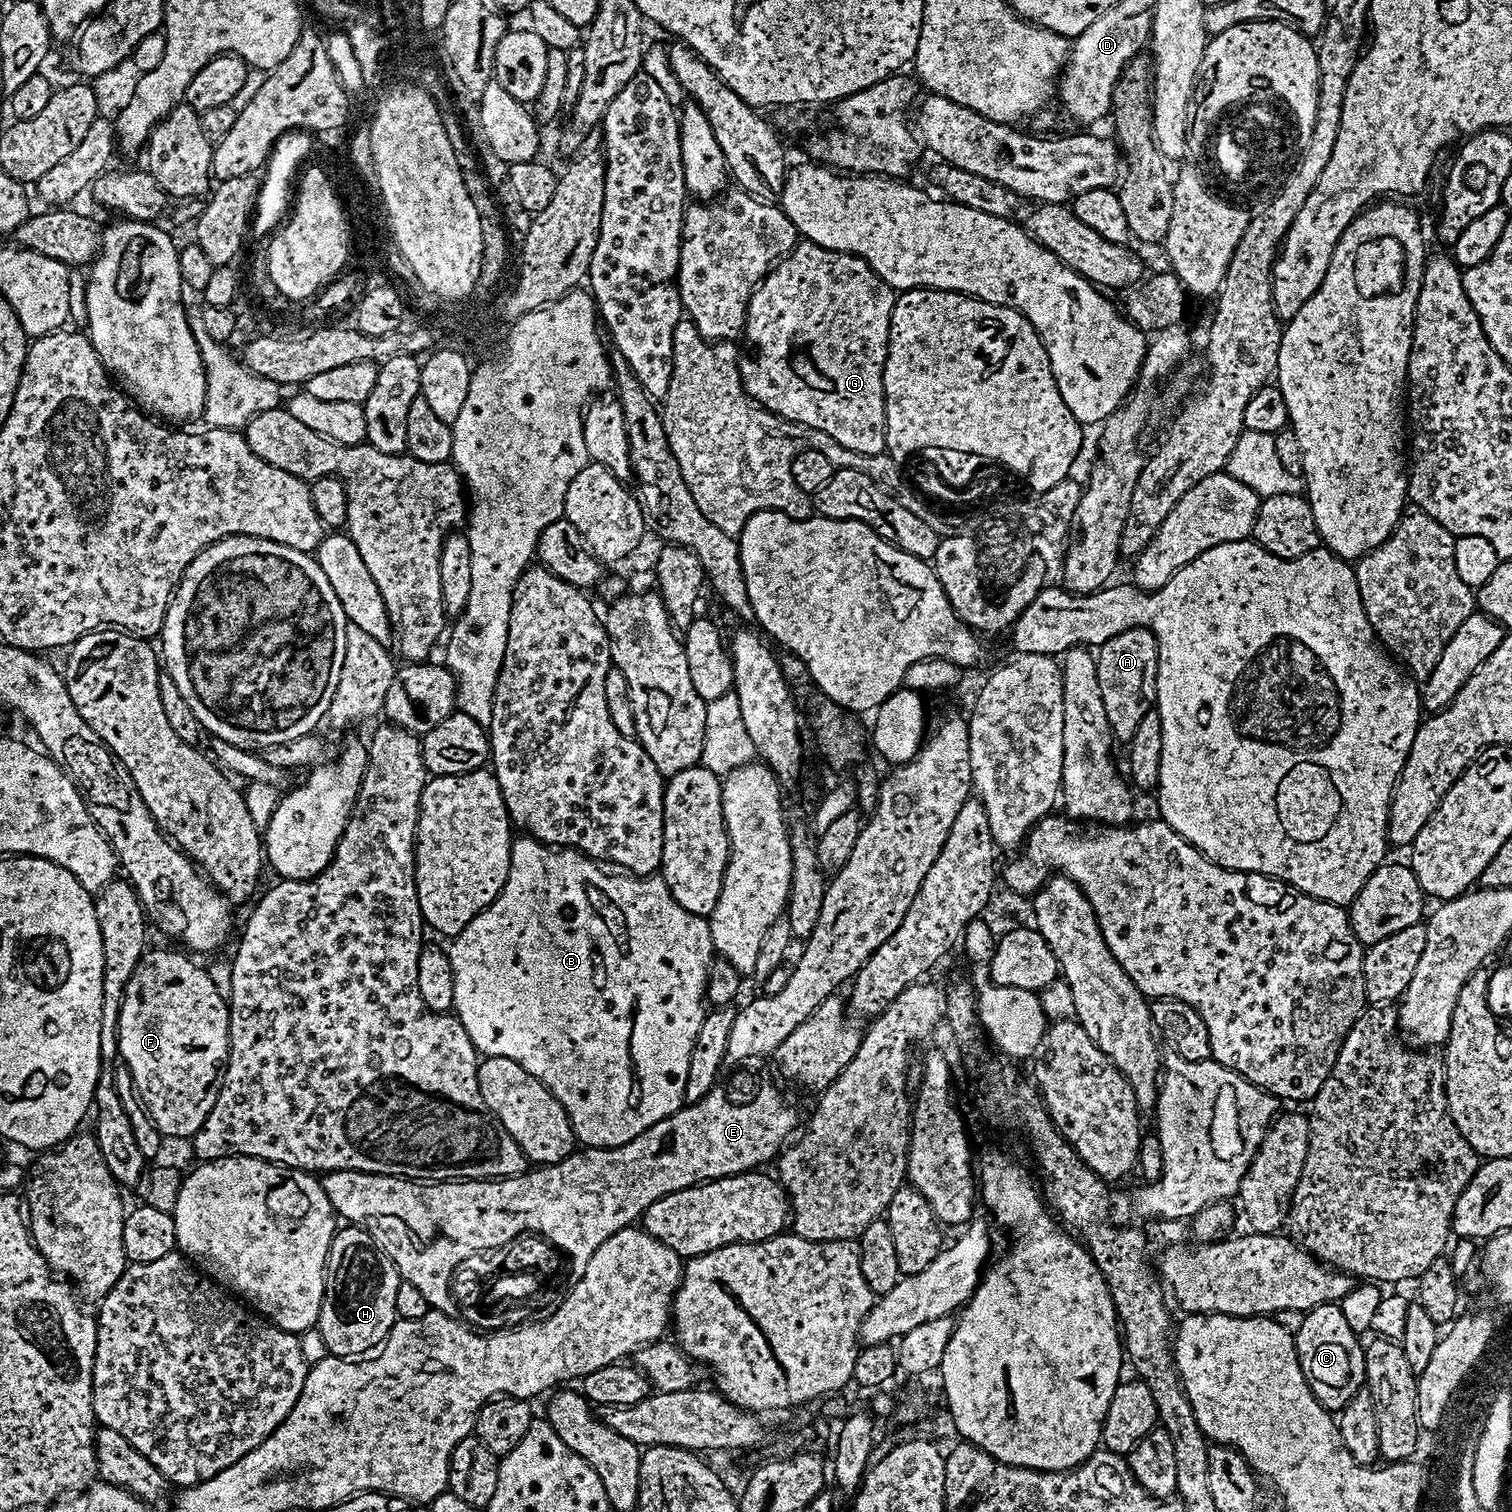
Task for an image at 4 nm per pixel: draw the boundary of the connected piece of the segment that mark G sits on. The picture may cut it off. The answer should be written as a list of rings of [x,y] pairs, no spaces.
[[[800,242],[783,258],[776,261],[771,272],[756,286],[751,298],[748,299],[748,314],[744,317],[744,353],[738,356],[740,383],[745,392],[761,409],[769,408],[796,424],[805,424],[813,428],[814,433],[829,436],[835,443],[846,450],[857,452],[862,456],[878,456],[885,451],[884,447],[884,363],[888,349],[888,331],[890,330],[890,314],[894,303],[893,289],[882,284],[876,272],[865,260],[852,256],[849,252],[832,252],[828,248],[820,248],[817,244]]]

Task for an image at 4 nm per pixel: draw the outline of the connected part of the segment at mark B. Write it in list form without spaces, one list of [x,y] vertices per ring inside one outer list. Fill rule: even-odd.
[[[520,838],[513,839],[512,857],[510,858],[510,866],[508,867],[508,881],[504,883],[504,888],[496,895],[496,901],[494,901],[489,908],[478,913],[477,916],[463,928],[462,931],[454,937],[451,943],[449,943],[452,945],[447,945],[446,951],[450,958],[450,966],[454,970],[454,1012],[462,1022],[462,1026],[466,1030],[470,1042],[476,1047],[477,1053],[479,1053],[481,1057],[497,1056],[498,1058],[510,1058],[514,1062],[518,1062],[522,1066],[522,1070],[534,1074],[534,1078],[538,1078],[551,1090],[554,1094],[554,1098],[558,1098],[558,1102],[562,1102],[562,1106],[568,1115],[568,1120],[572,1123],[572,1132],[576,1135],[576,1139],[581,1145],[590,1148],[617,1148],[626,1142],[630,1142],[634,1138],[638,1138],[638,1134],[650,1130],[650,1126],[662,1122],[667,1116],[673,1116],[684,1104],[686,1078],[690,1070],[690,1050],[694,1046],[696,1035],[706,1015],[706,983],[710,965],[714,960],[710,926],[705,917],[690,914],[690,910],[682,910],[682,906],[678,906],[678,902],[674,902],[674,898],[670,894],[666,882],[659,875],[653,874],[647,878],[637,878],[631,874],[616,874],[620,876],[611,876],[610,873],[603,872],[603,870],[608,870],[601,867],[597,861],[575,849],[560,848],[557,850],[555,847],[541,844],[539,840],[533,840],[531,838],[523,839],[524,840],[520,840]]]

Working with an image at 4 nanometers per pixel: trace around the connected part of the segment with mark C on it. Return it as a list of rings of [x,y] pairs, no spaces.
[[[1337,1303],[1320,1304],[1311,1311],[1305,1313],[1304,1322],[1300,1330],[1293,1337],[1296,1346],[1296,1353],[1299,1358],[1299,1366],[1303,1376],[1307,1378],[1315,1398],[1325,1409],[1331,1412],[1343,1411],[1345,1405],[1349,1403],[1359,1393],[1365,1385],[1365,1358],[1364,1348],[1359,1344],[1359,1335],[1350,1329],[1350,1324],[1346,1316]]]

